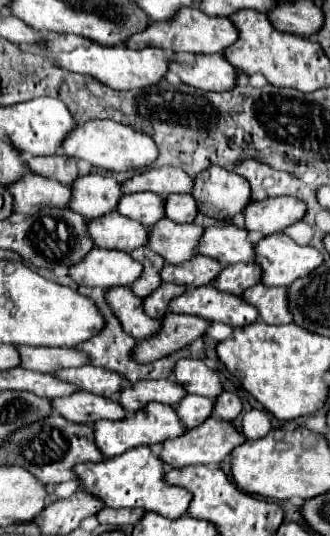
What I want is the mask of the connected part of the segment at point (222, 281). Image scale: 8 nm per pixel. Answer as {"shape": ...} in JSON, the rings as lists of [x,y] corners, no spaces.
{"shape":[[[237,263],[237,265],[227,265],[223,267],[221,275],[215,279],[215,287],[219,287],[225,293],[231,295],[243,295],[245,289],[253,287],[261,283],[261,267],[259,265],[245,265],[245,263]]]}

